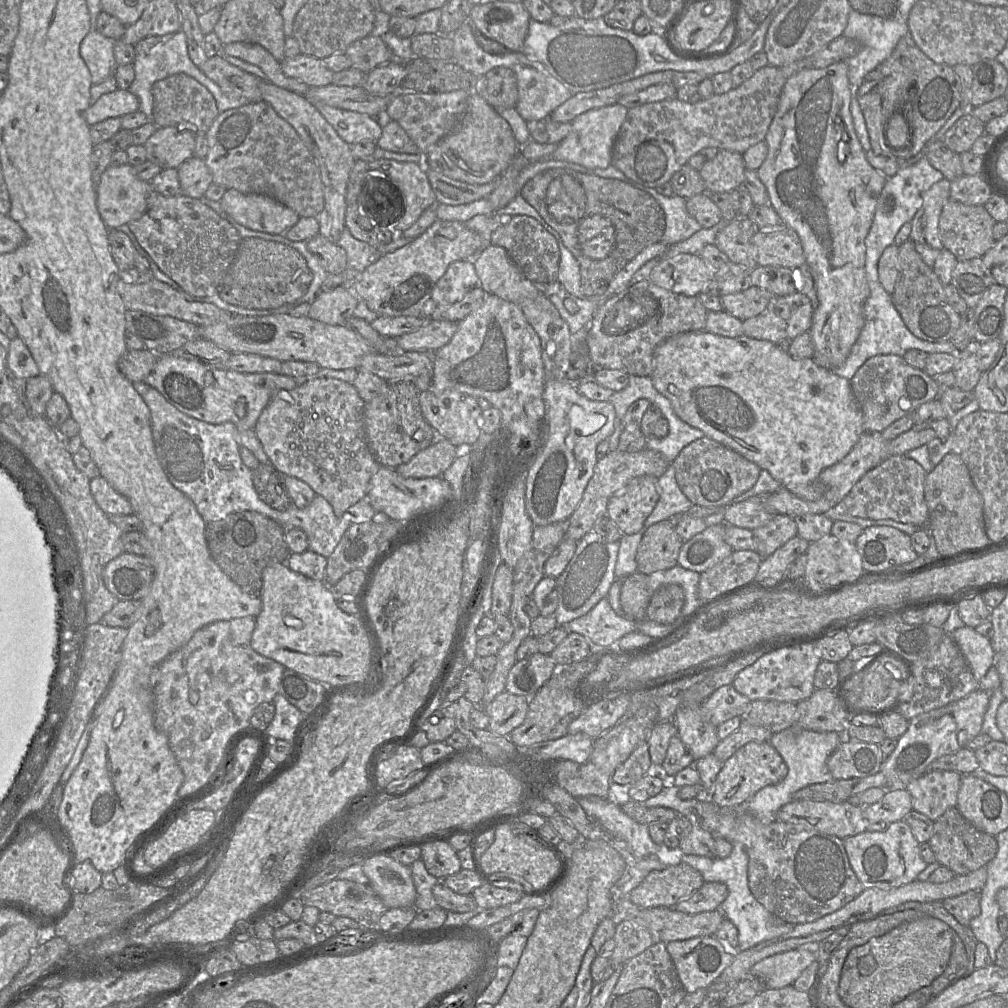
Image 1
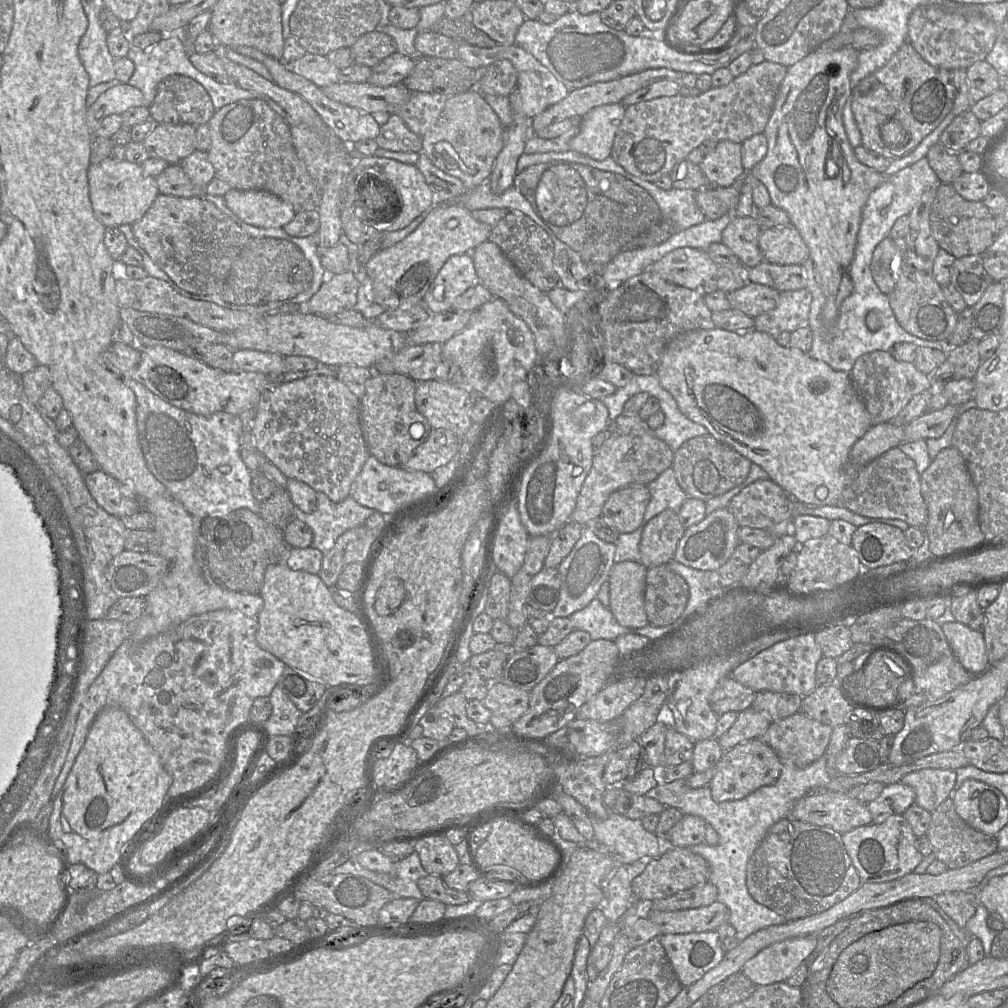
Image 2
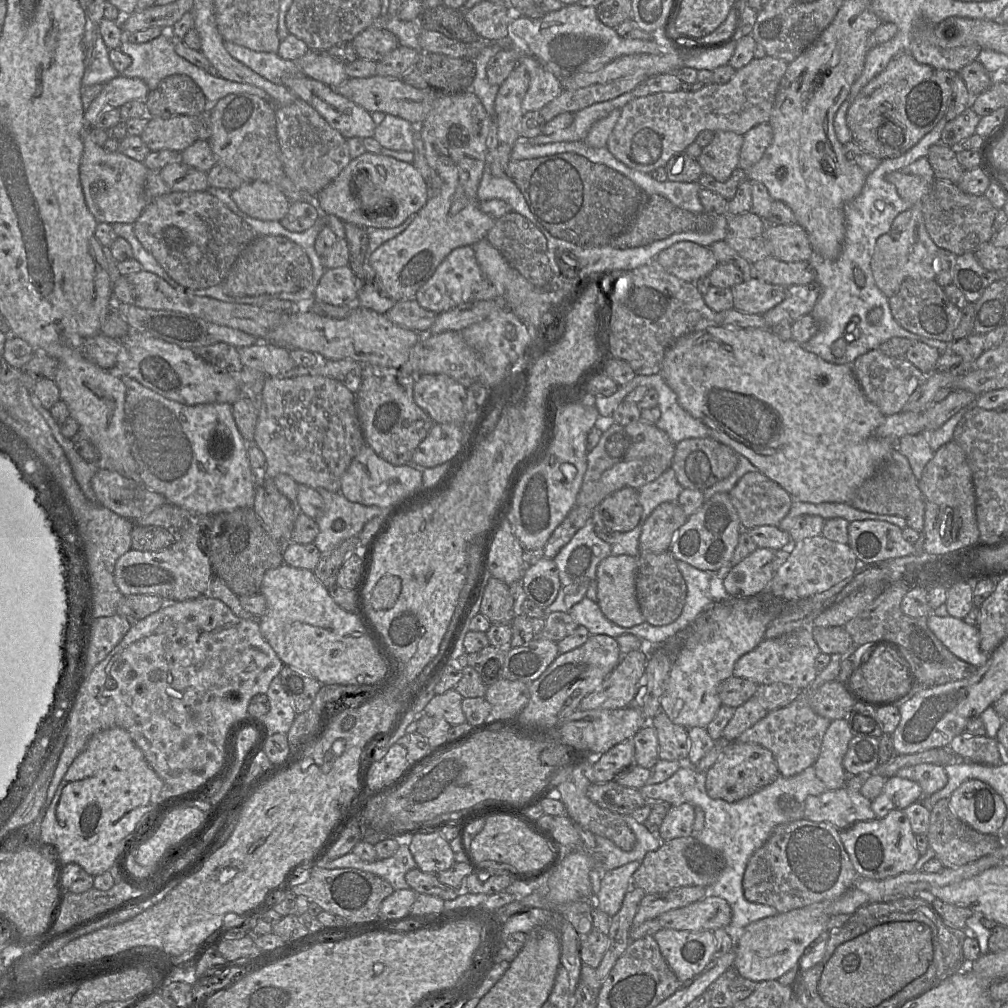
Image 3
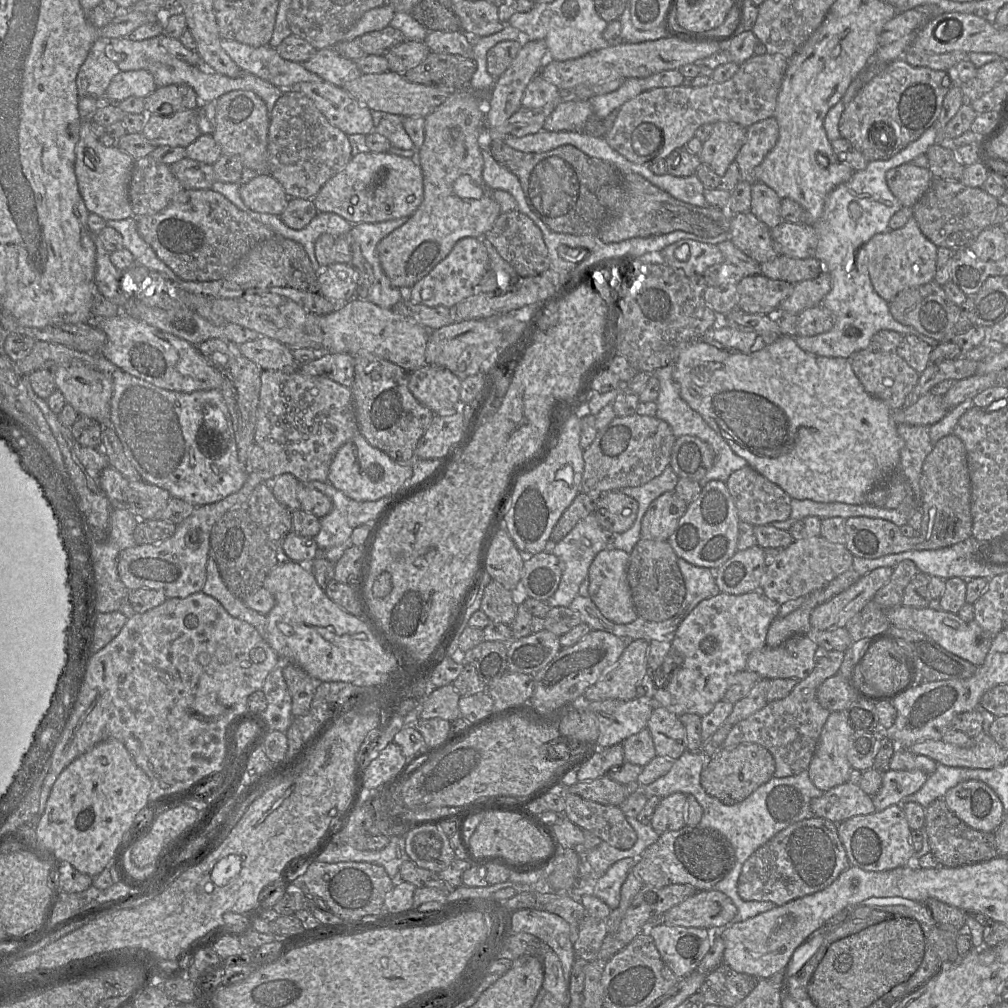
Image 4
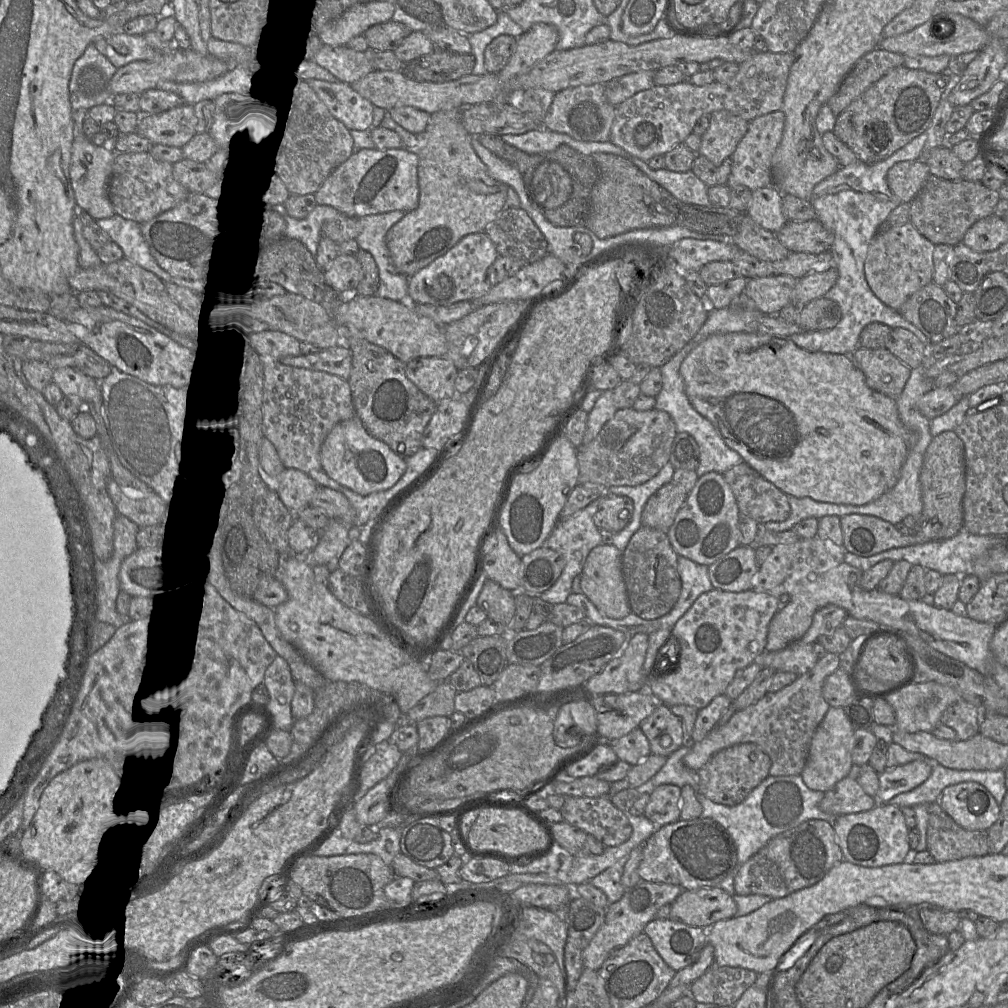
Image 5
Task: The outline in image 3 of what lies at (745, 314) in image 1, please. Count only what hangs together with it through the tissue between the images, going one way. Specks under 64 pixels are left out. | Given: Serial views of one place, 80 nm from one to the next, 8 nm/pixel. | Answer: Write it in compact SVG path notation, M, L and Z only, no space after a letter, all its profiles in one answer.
M746 277L744 282L734 286L731 290L733 295L733 308L747 314L763 315L785 299L787 288L770 284L754 277Z

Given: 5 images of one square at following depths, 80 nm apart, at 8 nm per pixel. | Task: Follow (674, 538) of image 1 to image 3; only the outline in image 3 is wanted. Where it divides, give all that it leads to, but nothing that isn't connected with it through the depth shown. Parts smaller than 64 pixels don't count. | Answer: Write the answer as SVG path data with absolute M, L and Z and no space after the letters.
M667 501L659 504L646 519L640 535L642 552L662 553L670 549L674 533L686 522L685 514L678 501Z

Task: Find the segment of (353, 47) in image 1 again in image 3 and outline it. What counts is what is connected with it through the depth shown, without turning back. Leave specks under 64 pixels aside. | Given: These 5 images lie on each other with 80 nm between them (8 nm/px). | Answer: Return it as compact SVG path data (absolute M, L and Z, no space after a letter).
M370 27L352 41L358 58L378 62L399 45L397 36L385 27Z

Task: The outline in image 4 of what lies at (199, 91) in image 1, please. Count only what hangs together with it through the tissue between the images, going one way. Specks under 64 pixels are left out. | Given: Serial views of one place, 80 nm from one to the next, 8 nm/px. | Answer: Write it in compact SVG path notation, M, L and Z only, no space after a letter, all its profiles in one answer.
M186 84L159 87L143 100L146 115L162 115L160 108L165 103L170 104L174 112L198 109L200 106L196 92Z

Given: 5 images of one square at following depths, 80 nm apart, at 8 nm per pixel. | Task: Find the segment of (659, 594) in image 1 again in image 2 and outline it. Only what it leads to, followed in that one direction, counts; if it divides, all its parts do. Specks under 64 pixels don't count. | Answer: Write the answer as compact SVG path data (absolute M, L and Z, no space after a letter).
M668 564L647 568L644 601L650 625L663 627L674 623L688 599L688 584Z

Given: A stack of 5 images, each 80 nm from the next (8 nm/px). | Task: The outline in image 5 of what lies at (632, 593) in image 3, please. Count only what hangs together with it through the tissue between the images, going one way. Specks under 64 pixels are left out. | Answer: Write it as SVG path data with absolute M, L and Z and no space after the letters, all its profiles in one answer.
M598 545L588 554L581 572L582 593L602 614L613 619L624 618L632 612L622 572L622 555L623 552L614 545Z

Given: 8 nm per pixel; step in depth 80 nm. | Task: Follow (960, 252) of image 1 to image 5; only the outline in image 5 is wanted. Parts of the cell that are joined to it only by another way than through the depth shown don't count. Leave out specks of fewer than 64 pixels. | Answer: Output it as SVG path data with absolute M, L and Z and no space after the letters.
M930 175L917 197L910 203L910 222L920 234L934 245L956 246L962 243L966 232L977 221L994 214L1000 200L998 191L991 190L982 182L946 180Z

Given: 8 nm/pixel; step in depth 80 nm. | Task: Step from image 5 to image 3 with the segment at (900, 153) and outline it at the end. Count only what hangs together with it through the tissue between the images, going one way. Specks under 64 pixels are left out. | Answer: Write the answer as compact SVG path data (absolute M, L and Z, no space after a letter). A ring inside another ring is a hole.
M943 117L907 153L895 159L881 160L879 166L867 175L861 193L845 205L845 241L843 250L837 259L829 260L815 251L812 252L808 262L815 271L815 281L821 286L821 295L810 313L819 326L818 332L807 342L800 344L807 352L814 353L830 363L851 366L857 357L878 349L882 343L892 337L922 342L938 349L940 353L947 350L946 342L911 333L897 323L890 309L889 298L876 285L870 264L877 239L890 232L892 222L899 213L912 208L909 202L899 196L896 187L886 180L886 174L900 170L905 174L924 178L931 182L932 187L935 176L927 155L929 148L940 142L941 133L947 123L948 121ZM875 308L882 309L882 318L877 324L871 323L868 319L869 312ZM851 326L860 331L856 339L848 337L848 330ZM840 338L847 339L846 350L844 355L836 357L831 347Z

